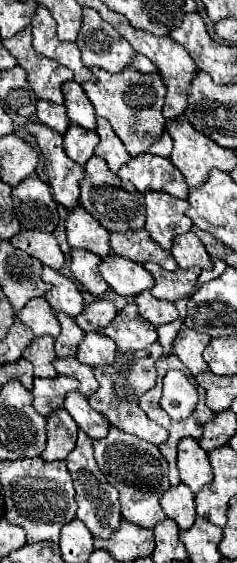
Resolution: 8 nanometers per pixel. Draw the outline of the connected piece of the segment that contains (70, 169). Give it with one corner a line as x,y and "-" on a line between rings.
39,122
27,124
27,130
37,138
43,156
45,174
53,190
53,198
67,210
79,206
79,182
83,180
83,166
75,164
63,152
63,136

